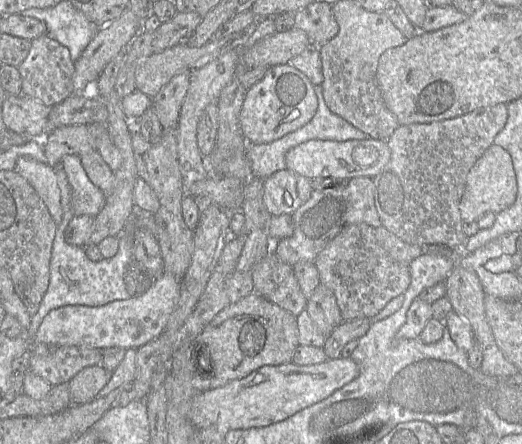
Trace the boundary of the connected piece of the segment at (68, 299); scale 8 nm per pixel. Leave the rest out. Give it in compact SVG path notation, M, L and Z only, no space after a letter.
M134 205L133 214L119 237L119 249L115 256L103 258L100 261L91 261L82 246L70 245L65 241L64 232L70 222L68 211L65 211L61 222L57 225L56 235L52 245L50 259L50 281L48 289L40 303L39 309L30 319L30 326L26 335L31 338L32 334L39 328L44 317L54 309L67 305L82 305L88 307L99 307L116 300L131 298L124 282L124 273L127 266L134 259L133 230L135 227L146 228L156 236L156 225L152 213L140 210Z

